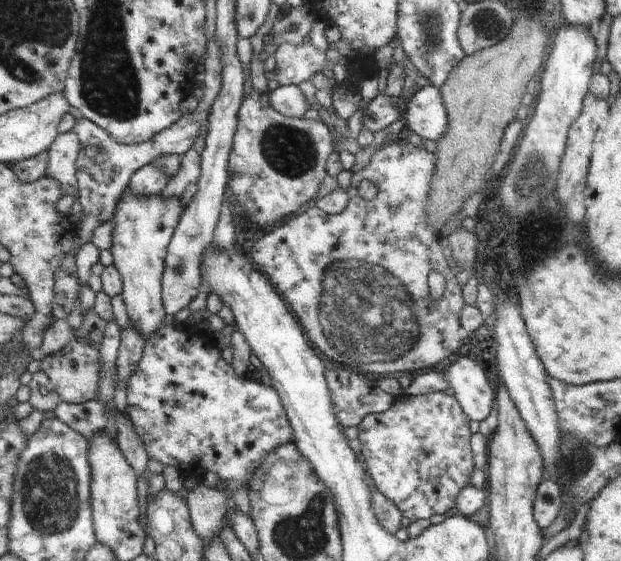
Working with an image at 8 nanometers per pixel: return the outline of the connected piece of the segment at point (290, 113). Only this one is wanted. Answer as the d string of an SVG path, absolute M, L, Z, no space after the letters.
M279 84L272 85L272 93L269 95L273 108L289 118L302 118L304 113L312 107L308 105L306 95L296 84L282 86Z

